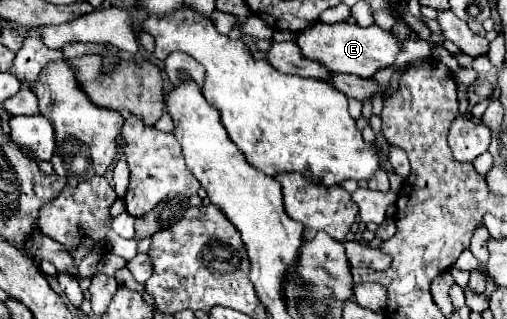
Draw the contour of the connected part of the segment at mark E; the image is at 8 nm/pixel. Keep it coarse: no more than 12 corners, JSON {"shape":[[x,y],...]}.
{"shape":[[316,22],[296,42],[330,72],[370,78],[402,42],[376,24]]}

